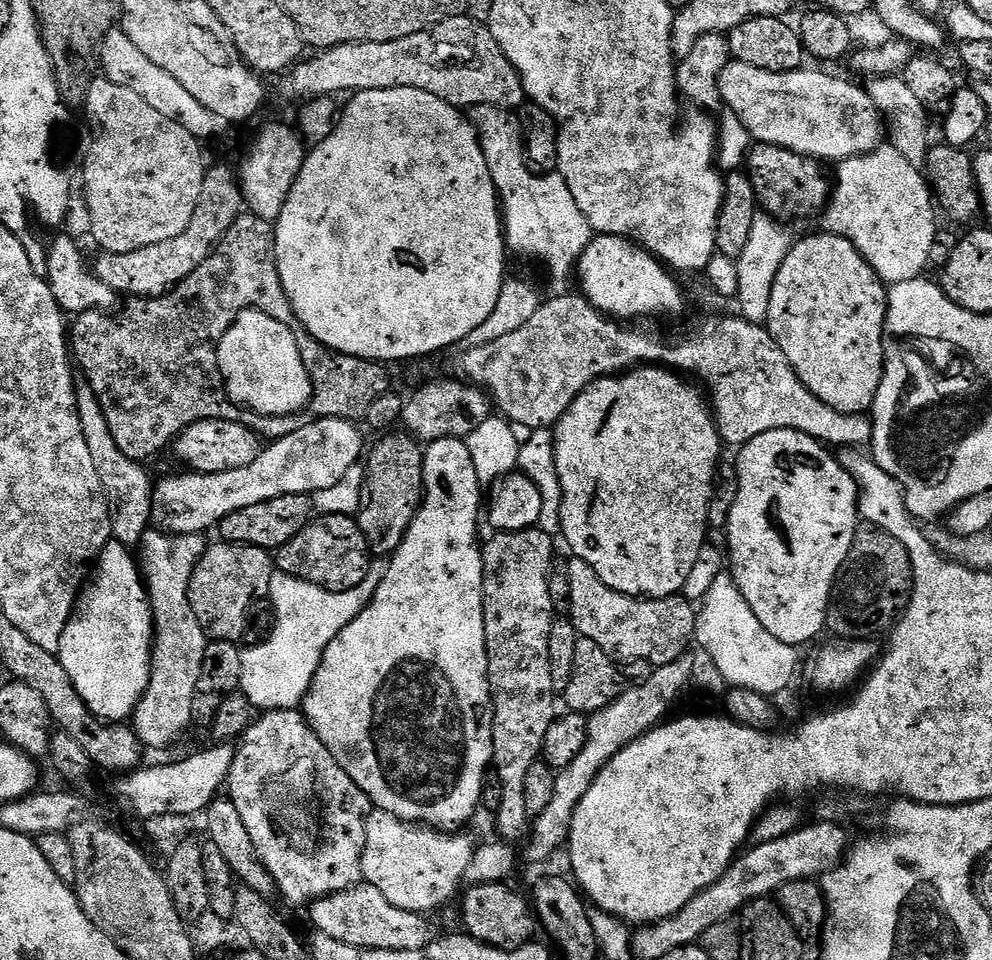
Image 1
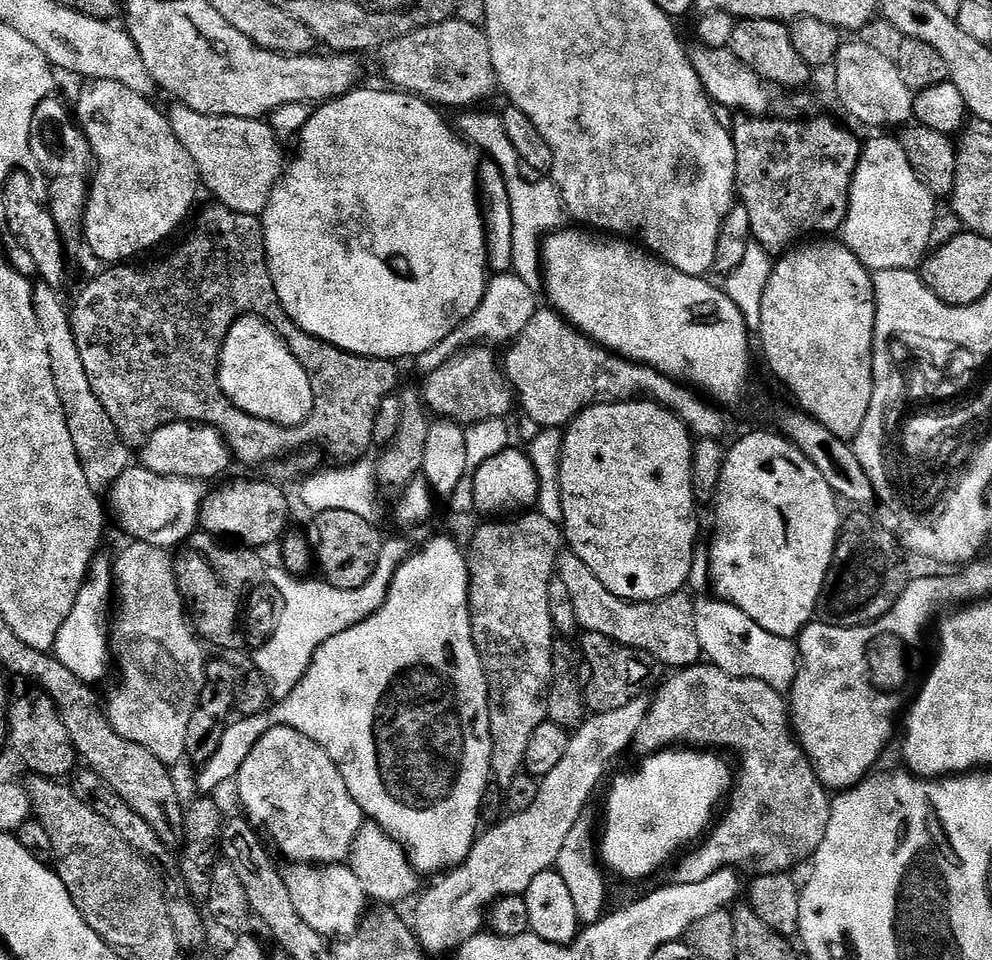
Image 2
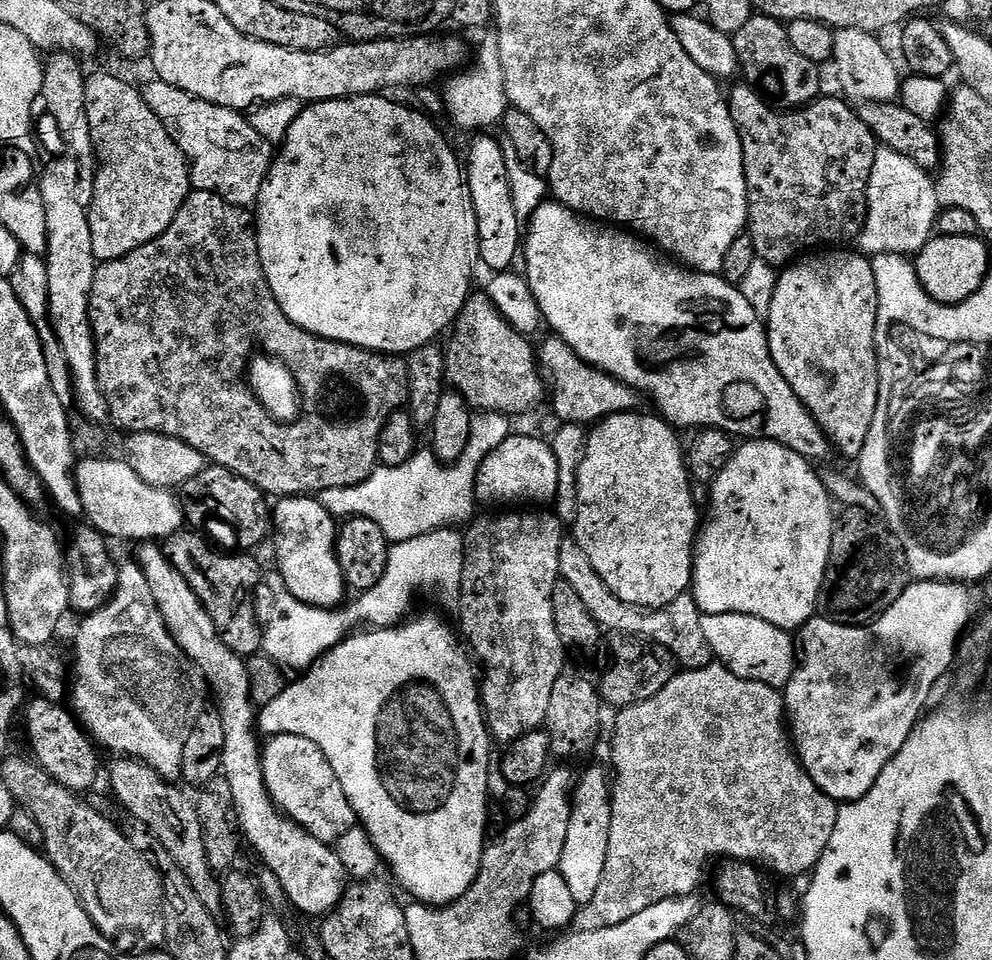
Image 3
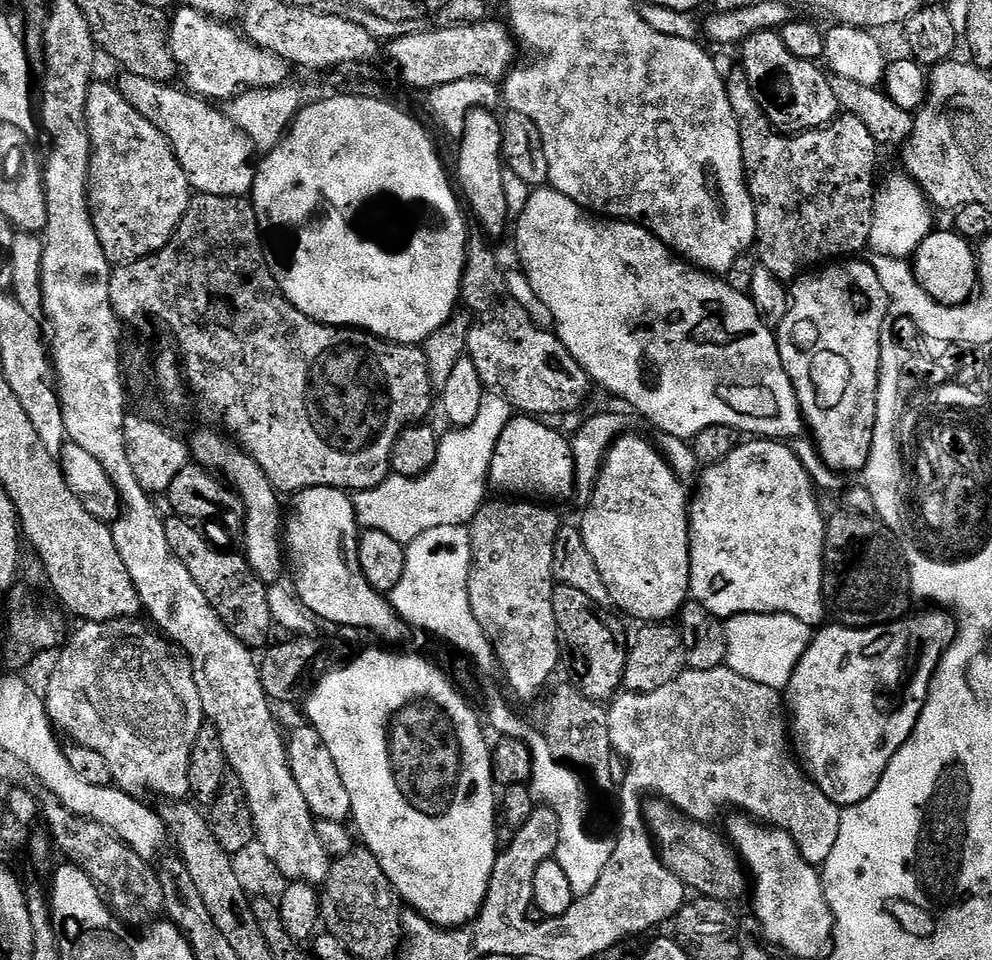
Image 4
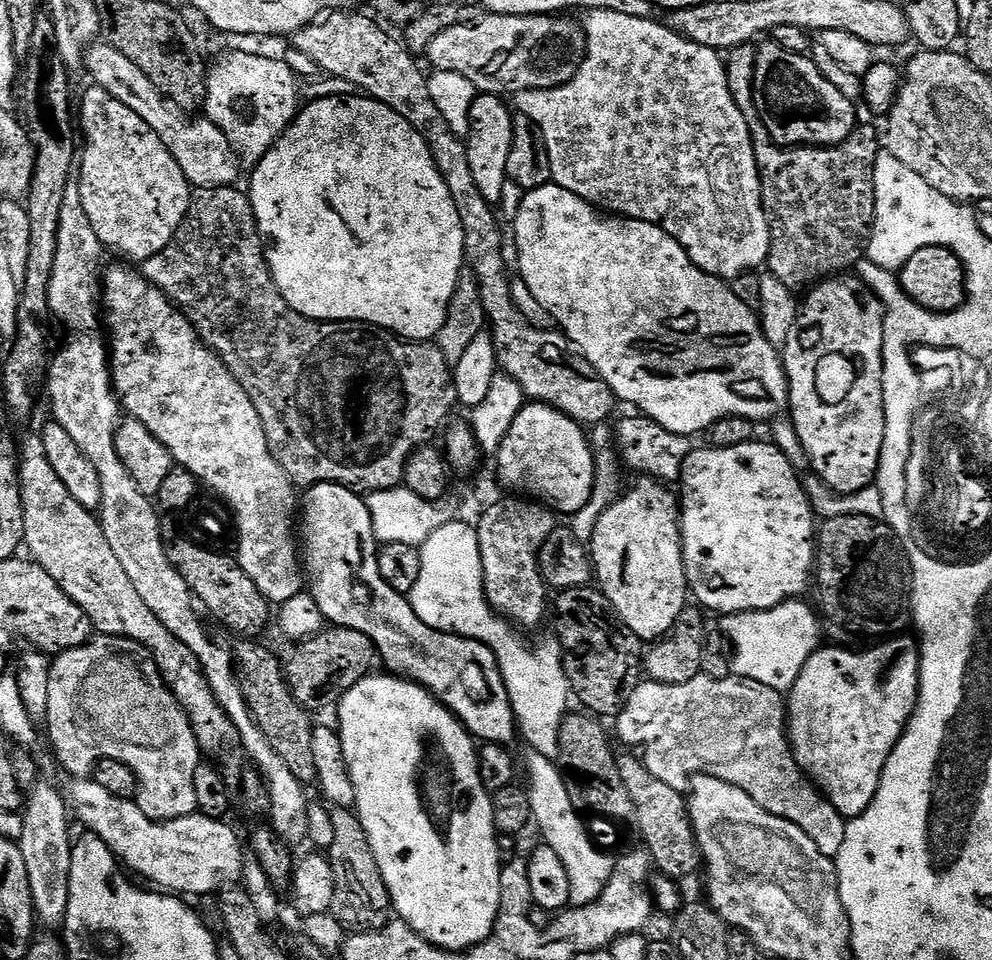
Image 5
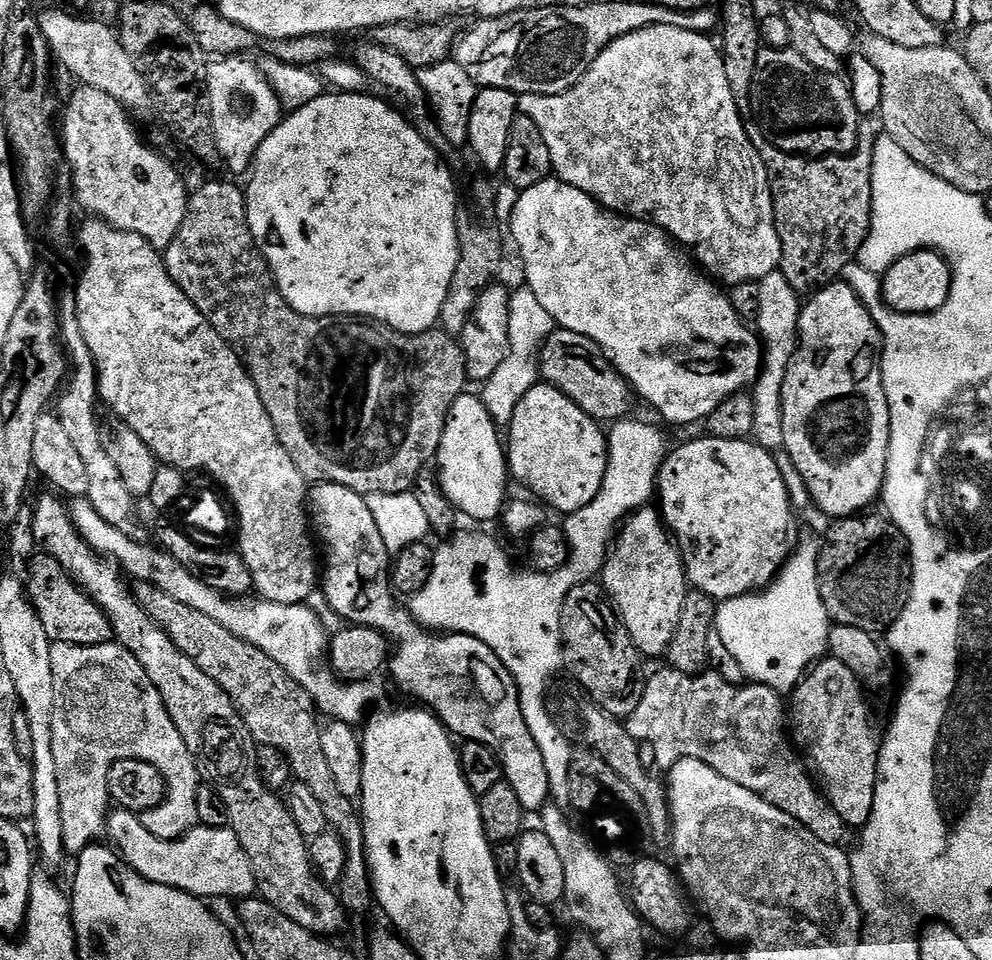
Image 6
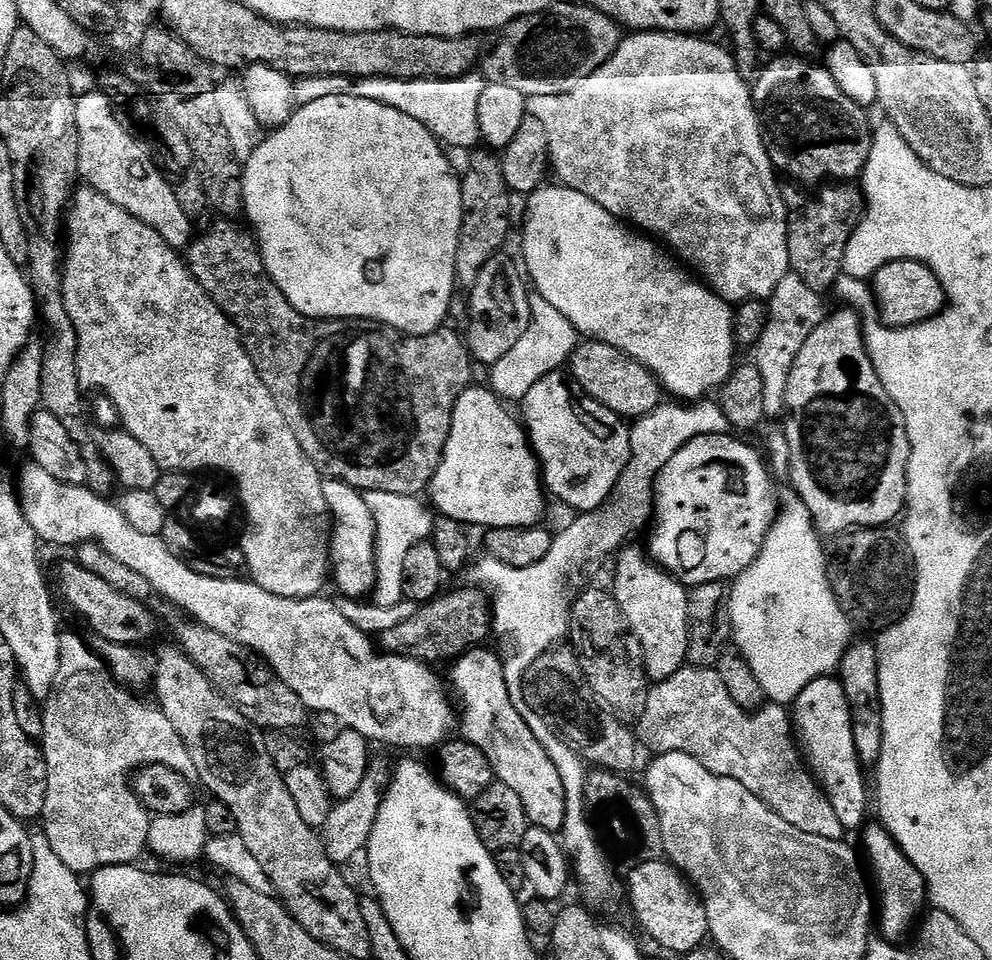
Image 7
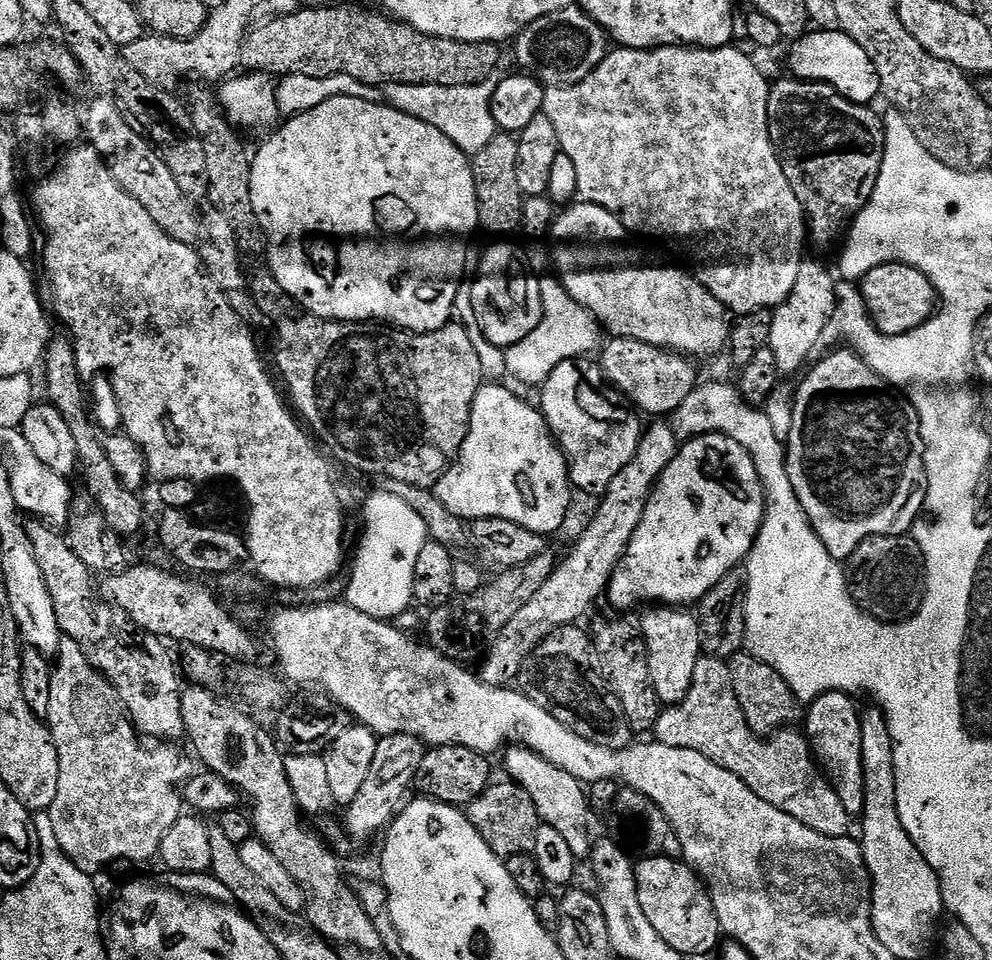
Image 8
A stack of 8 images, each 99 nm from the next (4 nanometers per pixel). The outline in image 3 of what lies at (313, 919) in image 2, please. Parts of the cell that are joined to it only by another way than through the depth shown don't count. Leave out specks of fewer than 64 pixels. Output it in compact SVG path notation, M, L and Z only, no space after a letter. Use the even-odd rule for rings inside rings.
M156 542L141 543L139 548L138 563L150 582L150 590L169 634L174 637L185 657L200 667L201 674L208 679L216 695L215 707L226 730L222 776L230 782L243 839L247 843L249 840L253 850L264 859L263 867L273 872L278 882L282 882L287 903L292 903L298 911L308 916L327 916L344 897L346 873L335 847L322 843L299 824L289 820L277 809L272 795L268 793L264 781L262 740L258 735L258 708L252 699L252 674L245 657L239 656L224 641L216 629L216 623L205 610L204 603L168 559L165 549Z

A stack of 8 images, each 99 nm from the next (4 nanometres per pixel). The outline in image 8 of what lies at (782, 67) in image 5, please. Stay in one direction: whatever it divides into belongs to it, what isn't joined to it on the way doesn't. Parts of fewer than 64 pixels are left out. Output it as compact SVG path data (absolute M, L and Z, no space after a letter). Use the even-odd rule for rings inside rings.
M787 79L778 81L766 92L766 135L774 149L783 183L787 191L788 188L792 191L793 198L804 211L804 220L808 223L808 232L812 235L813 242L824 248L836 239L841 239L846 225L865 203L866 190L876 183L876 175L880 172L882 140L878 135L877 125L875 128L868 121L867 107L852 104L843 96L833 94L832 87L828 84Z

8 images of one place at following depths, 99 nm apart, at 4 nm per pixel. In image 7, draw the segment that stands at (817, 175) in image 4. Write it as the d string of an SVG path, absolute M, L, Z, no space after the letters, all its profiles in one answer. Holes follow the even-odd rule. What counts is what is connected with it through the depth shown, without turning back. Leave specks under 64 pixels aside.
M852 182L825 183L819 190L813 191L816 192L813 196L807 196L803 187L792 187L796 188L784 192L784 204L788 208L791 271L802 278L810 290L824 294L827 288L828 291L835 289L836 279L844 272L846 246L864 216L864 194Z

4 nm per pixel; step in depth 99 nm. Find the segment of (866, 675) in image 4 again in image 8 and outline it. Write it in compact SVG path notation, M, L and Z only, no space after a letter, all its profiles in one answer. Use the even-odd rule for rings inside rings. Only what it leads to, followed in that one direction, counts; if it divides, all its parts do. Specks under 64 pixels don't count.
M827 692L807 705L808 717L804 720L803 735L811 751L822 761L823 767L832 771L831 779L842 806L846 806L849 817L856 818L864 810L864 767L861 761L860 722L853 700L844 692Z

